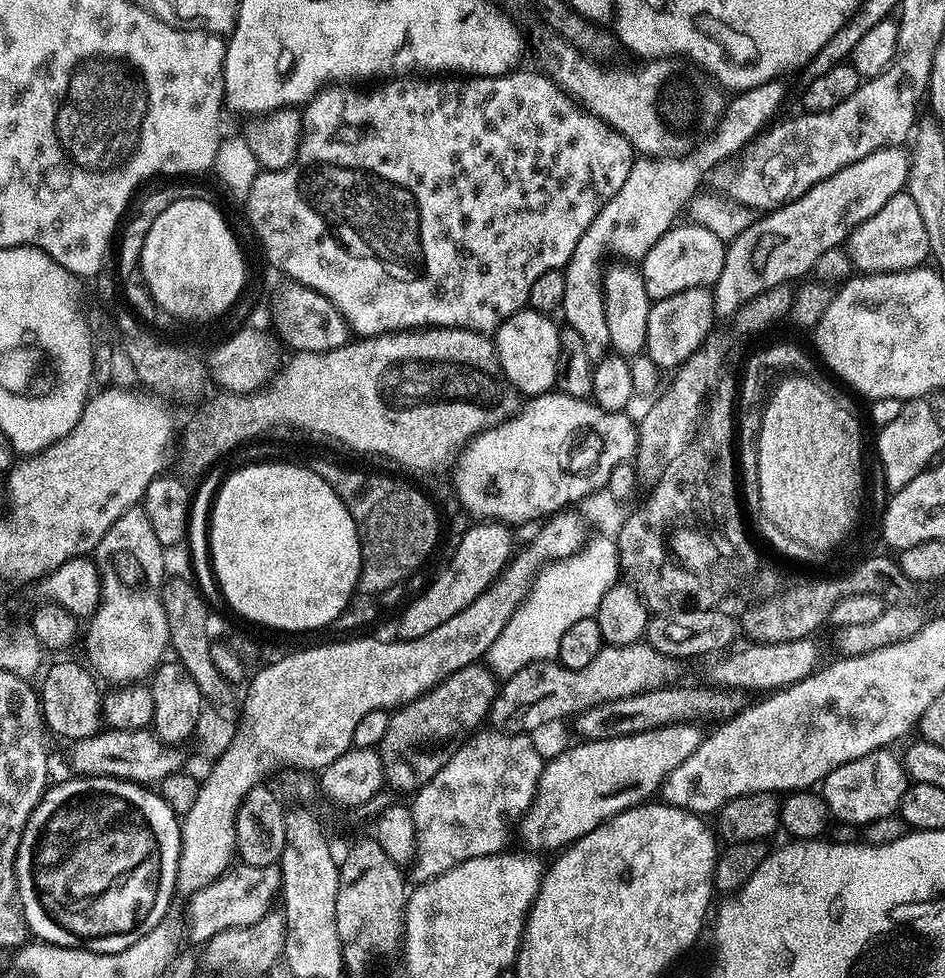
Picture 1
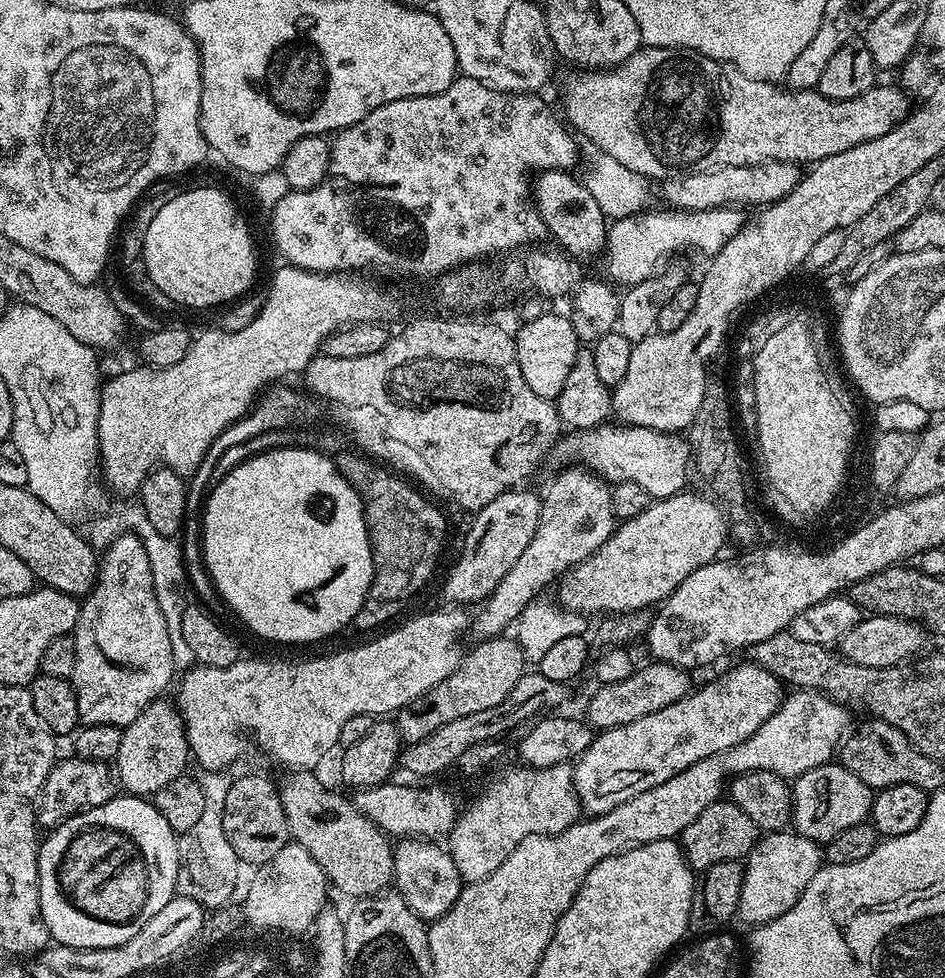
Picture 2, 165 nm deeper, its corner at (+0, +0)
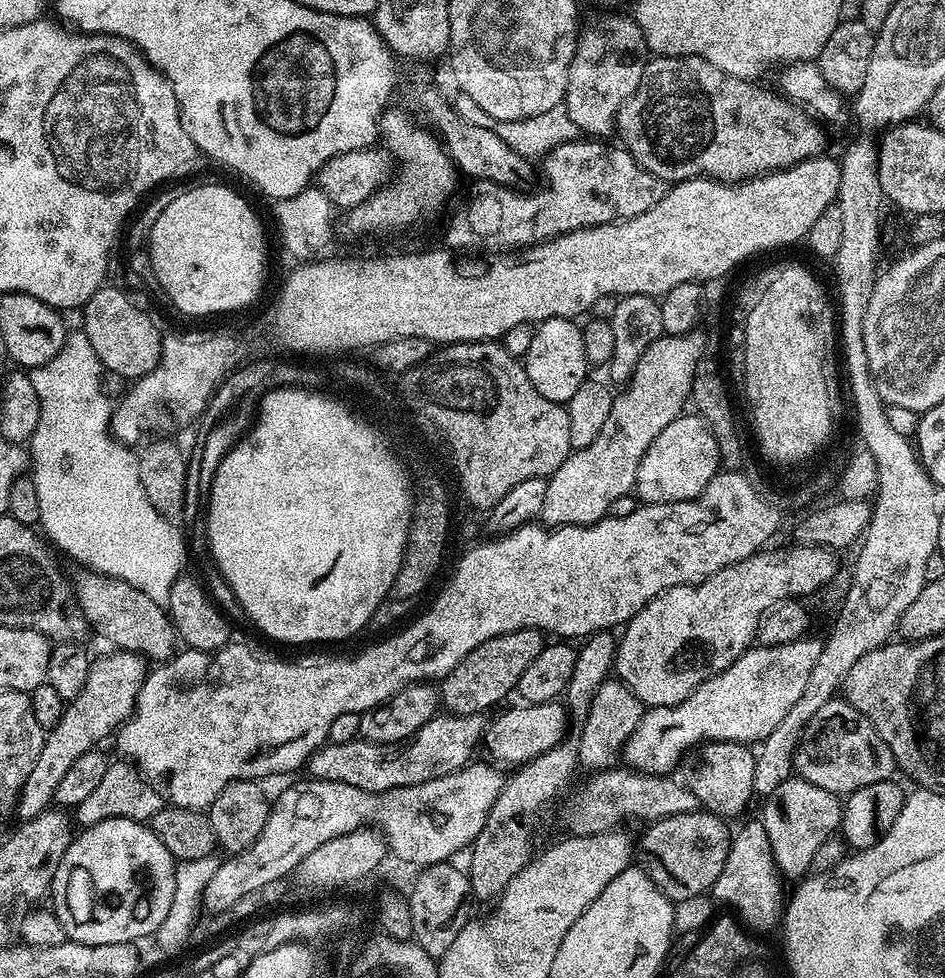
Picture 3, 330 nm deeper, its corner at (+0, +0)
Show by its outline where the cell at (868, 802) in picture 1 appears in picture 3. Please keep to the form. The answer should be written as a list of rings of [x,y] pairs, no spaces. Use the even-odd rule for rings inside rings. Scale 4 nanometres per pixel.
[[[789,778],[774,790],[774,794],[767,796],[763,804],[766,838],[781,877],[803,878],[809,875],[818,846],[841,827],[841,797],[830,790],[822,790],[822,786],[814,786],[814,782]]]

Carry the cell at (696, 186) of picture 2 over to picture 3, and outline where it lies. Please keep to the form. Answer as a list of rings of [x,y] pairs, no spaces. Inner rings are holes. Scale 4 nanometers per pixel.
[[[577,138],[559,144],[554,151],[543,157],[544,185],[542,185],[537,192],[528,192],[532,190],[517,190],[515,187],[506,184],[495,184],[489,180],[475,181],[475,183],[471,185],[473,187],[472,193],[465,198],[464,205],[449,218],[448,225],[444,228],[445,241],[443,240],[443,243],[452,250],[487,250],[492,254],[508,254],[516,250],[512,248],[527,250],[531,248],[533,244],[543,244],[545,240],[553,240],[555,236],[565,236],[567,232],[574,232],[579,228],[593,228],[594,226],[602,226],[603,224],[612,224],[616,220],[629,220],[638,214],[642,214],[646,210],[650,210],[658,202],[662,202],[662,198],[668,192],[669,185],[662,178],[650,174],[650,170],[646,170],[642,165],[636,163],[636,160],[629,154],[627,148],[617,146],[615,143],[613,143],[614,145],[608,143],[612,142],[601,142],[596,138]]]

